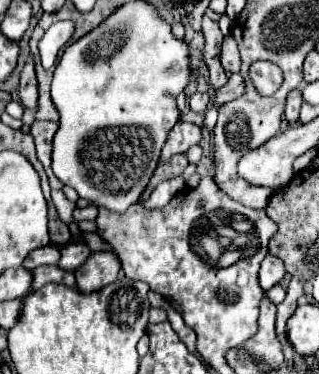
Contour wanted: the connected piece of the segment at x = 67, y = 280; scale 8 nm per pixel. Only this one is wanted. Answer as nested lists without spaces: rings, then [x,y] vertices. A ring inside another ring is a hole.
[[[43,265],[33,269],[33,289],[41,289],[47,283],[63,283],[75,287],[75,275],[71,271],[59,269],[57,265]]]

